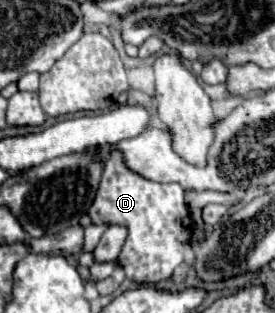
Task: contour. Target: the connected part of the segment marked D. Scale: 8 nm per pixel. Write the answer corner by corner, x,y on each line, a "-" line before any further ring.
112,150
104,162
102,180
96,198
90,206
90,218
94,224
124,224
128,238
118,256
126,278
134,282
160,282
172,276
174,268
186,260
188,242
192,236
192,220
184,202
184,190
180,184
158,184
124,164
120,150

